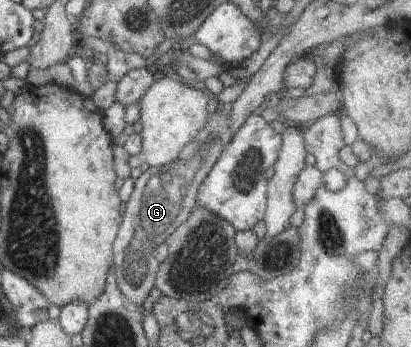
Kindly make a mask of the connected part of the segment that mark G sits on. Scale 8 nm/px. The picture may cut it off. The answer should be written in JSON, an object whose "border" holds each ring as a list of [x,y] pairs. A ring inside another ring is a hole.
{"border":[[[216,111],[208,115],[203,129],[197,132],[194,141],[182,147],[176,160],[150,167],[135,179],[134,190],[126,203],[126,212],[113,244],[116,286],[131,301],[142,305],[154,288],[160,265],[154,248],[176,232],[195,209],[201,182],[220,158],[224,145],[229,142],[230,117],[230,111]]]}

